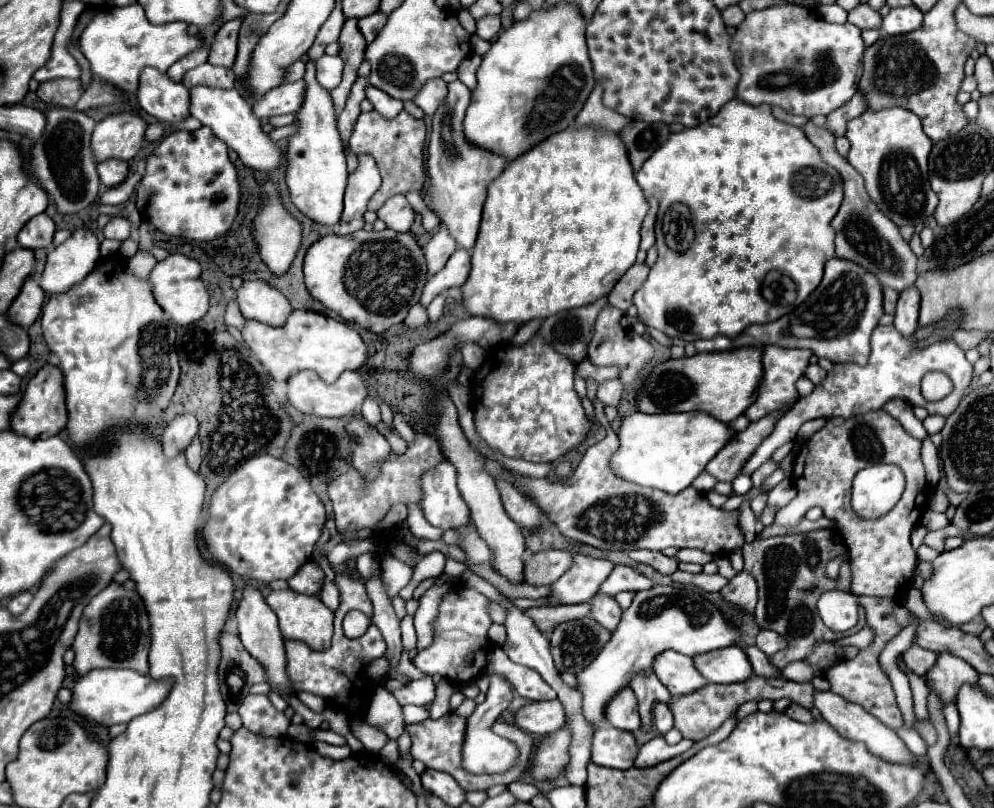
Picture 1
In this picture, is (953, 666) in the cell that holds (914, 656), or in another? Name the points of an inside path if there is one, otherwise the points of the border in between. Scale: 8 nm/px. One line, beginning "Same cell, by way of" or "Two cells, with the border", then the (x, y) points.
Two cells, with the border (925, 677), (925, 675), (928, 673), (928, 670), (936, 663), (936, 660), (938, 659), (938, 653)

